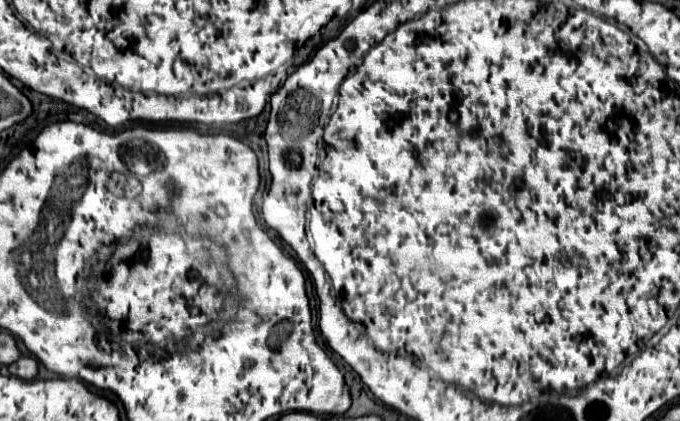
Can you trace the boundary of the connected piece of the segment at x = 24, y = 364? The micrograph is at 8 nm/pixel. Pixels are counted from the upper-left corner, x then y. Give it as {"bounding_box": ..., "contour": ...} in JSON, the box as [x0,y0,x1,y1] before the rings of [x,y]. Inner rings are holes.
{"bounding_box":[9,356,39,380],"contour":[[[23,356],[15,364],[11,364],[9,370],[11,370],[13,376],[25,378],[25,380],[33,380],[39,374],[39,362],[35,358],[31,358],[31,356]]]}

